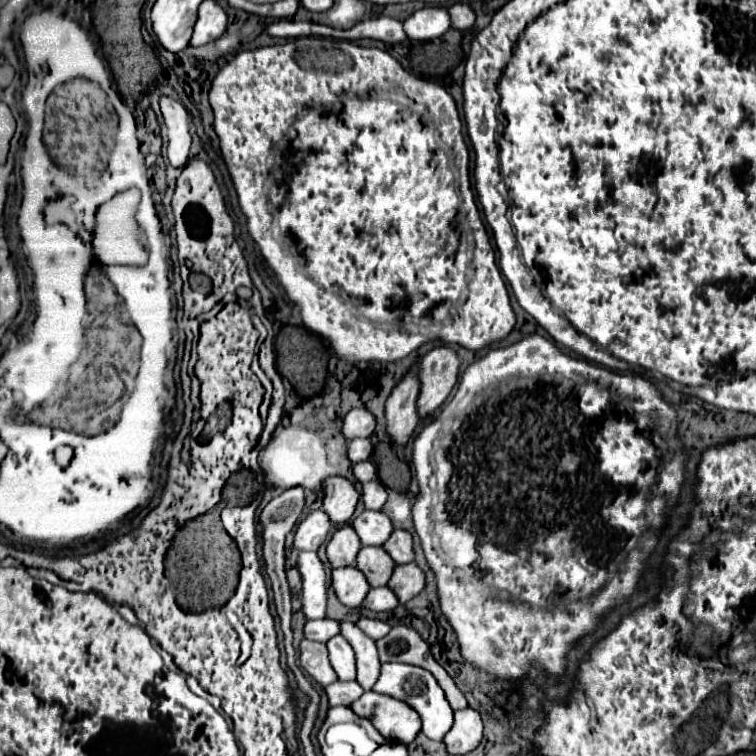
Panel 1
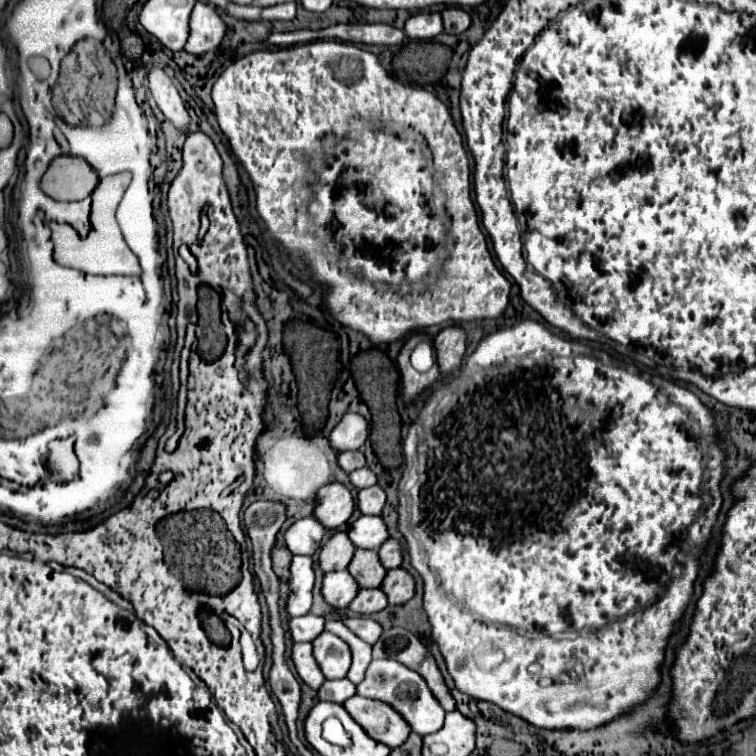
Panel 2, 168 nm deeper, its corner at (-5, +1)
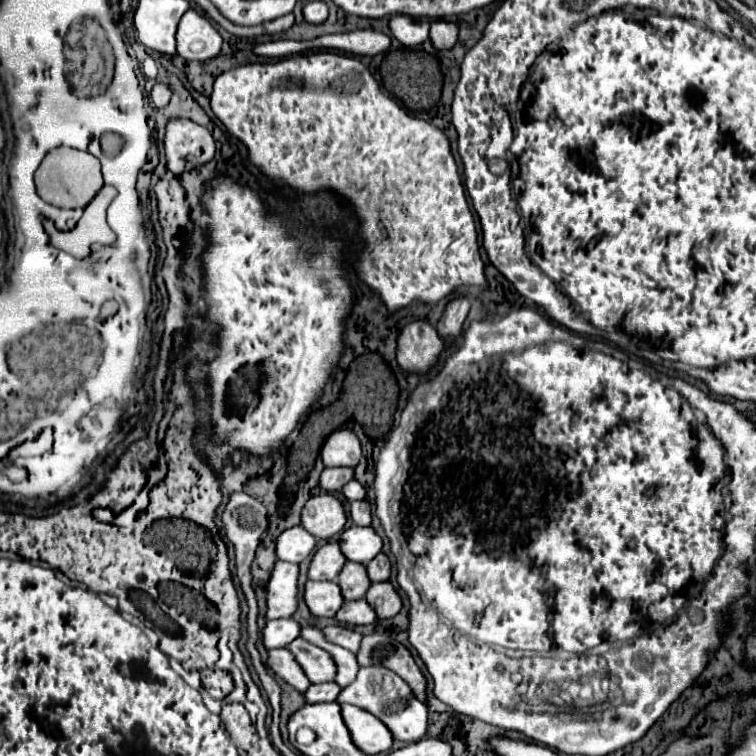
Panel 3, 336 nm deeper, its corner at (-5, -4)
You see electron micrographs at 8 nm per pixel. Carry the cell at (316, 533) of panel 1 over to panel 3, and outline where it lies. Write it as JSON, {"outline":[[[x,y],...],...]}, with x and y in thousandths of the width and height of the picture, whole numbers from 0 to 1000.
{"outline":[[[382,697],[364,713],[364,734],[372,742],[398,745],[417,724],[417,710],[401,697]]]}

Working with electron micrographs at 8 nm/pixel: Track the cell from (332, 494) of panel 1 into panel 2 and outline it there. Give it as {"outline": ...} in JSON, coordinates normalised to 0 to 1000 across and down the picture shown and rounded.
{"outline":[[[438,638],[419,648],[419,669],[414,680],[427,696],[433,698],[454,696],[464,685],[467,675],[470,675],[470,659],[456,640]]]}

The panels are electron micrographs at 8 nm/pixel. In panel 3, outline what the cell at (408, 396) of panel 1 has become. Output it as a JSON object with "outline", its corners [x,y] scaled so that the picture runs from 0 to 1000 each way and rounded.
{"outline":[[[544,425],[525,446],[525,480],[538,493],[562,493],[575,483],[586,454],[573,430],[565,425]]]}

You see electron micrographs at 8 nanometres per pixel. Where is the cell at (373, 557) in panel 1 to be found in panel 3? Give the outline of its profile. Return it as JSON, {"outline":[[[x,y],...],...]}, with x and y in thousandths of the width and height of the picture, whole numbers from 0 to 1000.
{"outline":[[[459,742],[448,758],[448,776],[451,776],[451,787],[456,795],[478,792],[485,784],[485,779],[491,776],[483,747]]]}

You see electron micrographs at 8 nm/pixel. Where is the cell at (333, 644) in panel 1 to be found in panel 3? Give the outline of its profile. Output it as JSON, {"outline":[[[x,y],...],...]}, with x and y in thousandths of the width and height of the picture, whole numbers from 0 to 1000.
{"outline":[[[398,843],[388,845],[388,851],[382,851],[382,856],[377,856],[377,858],[382,858],[388,864],[396,882],[401,885],[401,890],[406,893],[406,898],[411,903],[430,903],[430,901],[443,898],[443,880],[433,861],[414,856],[411,851],[406,851]]]}

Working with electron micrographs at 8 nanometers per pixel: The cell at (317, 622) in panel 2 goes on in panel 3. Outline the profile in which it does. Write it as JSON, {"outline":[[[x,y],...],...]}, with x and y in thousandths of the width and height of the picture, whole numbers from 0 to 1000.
{"outline":[[[364,819],[353,821],[348,832],[348,853],[351,858],[364,858],[364,856],[377,856],[388,845],[396,843],[398,827],[388,819]]]}

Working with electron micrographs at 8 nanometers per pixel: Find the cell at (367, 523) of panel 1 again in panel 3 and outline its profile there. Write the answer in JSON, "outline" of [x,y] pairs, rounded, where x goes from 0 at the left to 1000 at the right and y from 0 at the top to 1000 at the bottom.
{"outline":[[[462,697],[448,710],[451,731],[459,742],[472,742],[478,747],[485,747],[501,729],[504,729],[504,710],[491,697]]]}

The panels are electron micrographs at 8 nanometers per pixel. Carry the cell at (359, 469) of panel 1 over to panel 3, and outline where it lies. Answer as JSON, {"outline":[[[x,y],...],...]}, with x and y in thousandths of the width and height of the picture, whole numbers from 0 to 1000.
{"outline":[[[462,636],[456,644],[454,644],[454,655],[456,660],[464,665],[464,663],[472,663],[472,660],[483,660],[483,644],[475,639],[475,636]]]}

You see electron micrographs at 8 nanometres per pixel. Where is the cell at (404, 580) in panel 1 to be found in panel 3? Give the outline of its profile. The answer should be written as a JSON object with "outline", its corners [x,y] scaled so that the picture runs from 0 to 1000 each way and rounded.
{"outline":[[[515,769],[493,771],[483,787],[485,798],[493,803],[499,819],[517,819],[530,808],[530,790]]]}

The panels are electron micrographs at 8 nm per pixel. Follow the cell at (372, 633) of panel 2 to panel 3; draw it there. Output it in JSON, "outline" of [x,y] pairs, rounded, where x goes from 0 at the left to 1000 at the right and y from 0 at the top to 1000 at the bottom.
{"outline":[[[435,827],[435,829],[427,829],[425,835],[430,835],[430,845],[435,845],[438,851],[446,851],[448,856],[456,856],[459,861],[467,861],[467,864],[475,861],[478,840],[472,835],[454,827]]]}

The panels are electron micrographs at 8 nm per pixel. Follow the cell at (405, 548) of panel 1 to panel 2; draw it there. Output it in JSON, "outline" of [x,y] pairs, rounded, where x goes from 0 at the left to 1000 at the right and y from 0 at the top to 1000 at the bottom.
{"outline":[[[515,712],[504,725],[501,725],[501,738],[504,746],[517,754],[517,751],[528,751],[533,746],[533,722],[528,720],[528,714]]]}

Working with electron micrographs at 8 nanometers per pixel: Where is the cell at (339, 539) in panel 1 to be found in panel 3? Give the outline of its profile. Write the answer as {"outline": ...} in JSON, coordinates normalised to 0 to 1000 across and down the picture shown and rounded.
{"outline":[[[440,716],[440,718],[433,718],[427,724],[422,724],[411,739],[411,747],[409,747],[409,755],[406,755],[406,763],[409,766],[433,766],[433,769],[443,769],[448,755],[454,753],[456,747],[456,737],[451,734],[448,729],[448,721]]]}

